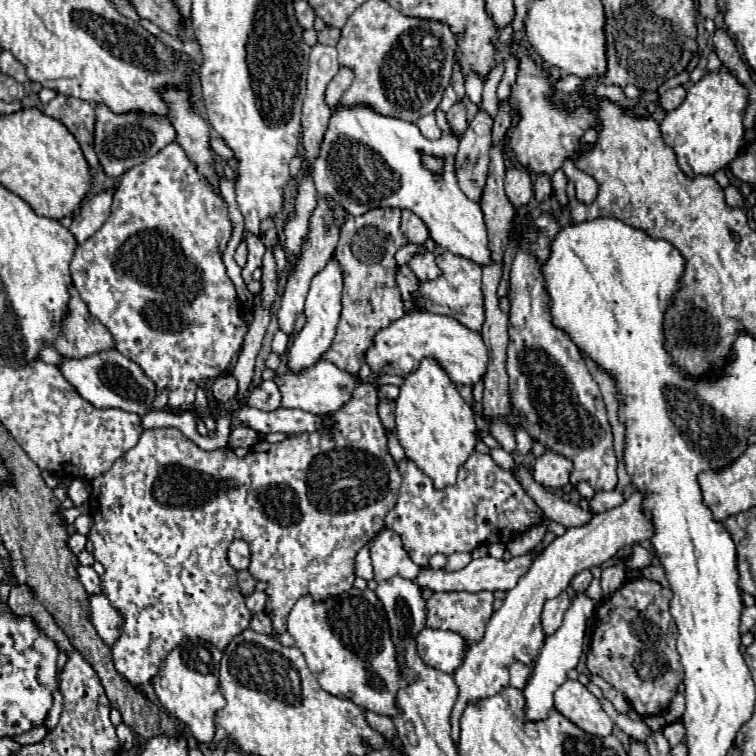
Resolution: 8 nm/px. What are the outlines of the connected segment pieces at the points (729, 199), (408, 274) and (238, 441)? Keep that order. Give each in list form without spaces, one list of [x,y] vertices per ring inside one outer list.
[[[727,185],[723,191],[725,191],[725,203],[727,203],[729,207],[743,207],[743,195],[739,193],[737,187]]]
[[[407,265],[399,267],[399,271],[397,271],[397,287],[399,287],[399,291],[401,291],[405,309],[407,309],[407,311],[409,311],[409,309],[415,309],[415,305],[413,305],[411,299],[413,299],[413,293],[415,293],[415,289],[417,289],[417,277],[415,277],[415,273],[413,273]]]
[[[237,425],[231,429],[231,435],[229,435],[229,447],[235,449],[235,447],[253,447],[255,443],[259,443],[261,437],[255,429],[249,429],[247,425]]]

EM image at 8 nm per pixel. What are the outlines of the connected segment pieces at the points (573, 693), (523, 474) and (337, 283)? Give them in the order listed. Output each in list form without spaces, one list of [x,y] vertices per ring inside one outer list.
[[[567,679],[555,691],[555,709],[559,713],[565,713],[569,721],[585,729],[587,733],[597,733],[605,737],[605,733],[611,733],[613,729],[613,721],[605,713],[601,701],[579,681]]]
[[[517,465],[517,481],[529,493],[529,497],[535,501],[535,505],[543,511],[545,517],[561,523],[563,527],[581,525],[581,521],[589,521],[589,517],[591,517],[589,511],[583,511],[581,507],[563,501],[561,497],[557,497],[555,493],[551,493],[543,485],[537,485],[533,481],[531,473],[523,465]]]
[[[331,257],[327,261],[327,265],[313,277],[311,281],[311,289],[305,301],[305,315],[307,315],[307,323],[305,327],[293,337],[293,343],[287,351],[289,357],[289,371],[297,373],[301,369],[307,369],[309,365],[317,363],[321,359],[321,353],[325,353],[325,349],[329,349],[329,345],[333,343],[333,333],[339,321],[339,313],[341,313],[341,291],[343,291],[343,279],[341,279],[341,267],[337,263],[335,257]]]

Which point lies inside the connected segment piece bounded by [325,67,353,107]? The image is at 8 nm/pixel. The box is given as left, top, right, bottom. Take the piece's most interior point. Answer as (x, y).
(342, 80)

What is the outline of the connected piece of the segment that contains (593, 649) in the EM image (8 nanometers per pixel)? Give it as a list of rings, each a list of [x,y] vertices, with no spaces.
[[[645,577],[633,579],[623,583],[611,597],[599,601],[595,609],[595,631],[587,653],[587,669],[601,675],[639,715],[661,715],[671,705],[683,681],[675,641],[677,627],[669,613],[669,589]]]

